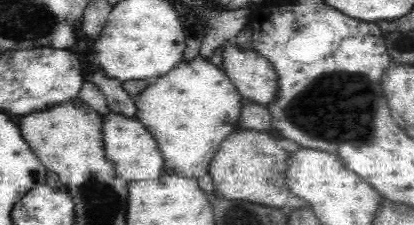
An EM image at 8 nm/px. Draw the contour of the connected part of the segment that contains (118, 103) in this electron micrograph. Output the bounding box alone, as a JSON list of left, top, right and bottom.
[90,73,137,119]

